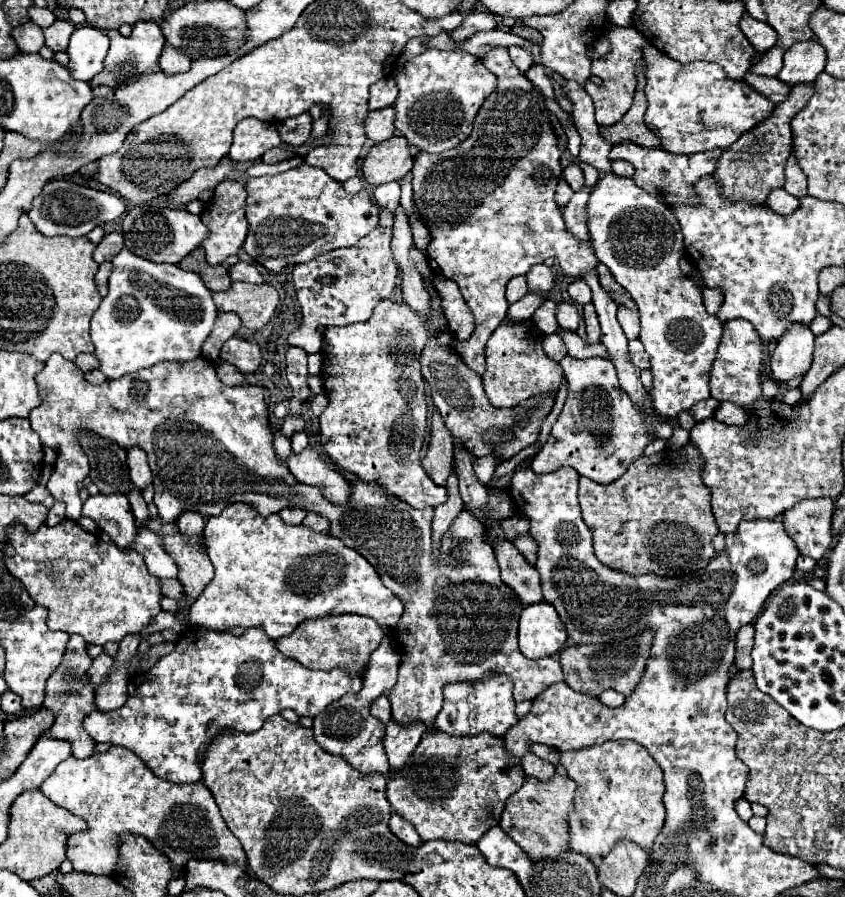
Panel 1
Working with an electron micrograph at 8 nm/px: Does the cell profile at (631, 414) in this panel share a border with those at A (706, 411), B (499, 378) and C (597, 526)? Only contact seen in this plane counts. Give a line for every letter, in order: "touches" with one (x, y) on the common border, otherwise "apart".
A: apart
B: touches (562, 370)
C: touches (614, 479)

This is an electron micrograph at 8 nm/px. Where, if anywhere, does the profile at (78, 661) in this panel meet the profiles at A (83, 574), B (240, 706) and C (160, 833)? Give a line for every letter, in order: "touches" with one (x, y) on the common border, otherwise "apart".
A: touches (80, 636)
B: touches (86, 729)
C: touches (84, 757)

